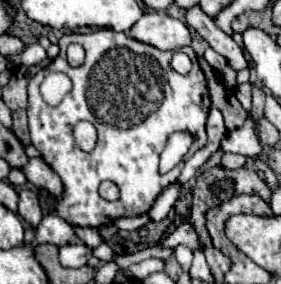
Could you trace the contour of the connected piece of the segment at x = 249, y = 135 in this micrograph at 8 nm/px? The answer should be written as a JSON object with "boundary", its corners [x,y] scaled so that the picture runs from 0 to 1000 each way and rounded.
{"boundary":[[[893,419],[872,426],[865,447],[843,461],[822,461],[794,496],[786,525],[808,539],[851,539],[851,546],[922,546],[929,567],[943,567],[943,546],[929,532],[915,468],[907,468],[907,433]]]}

